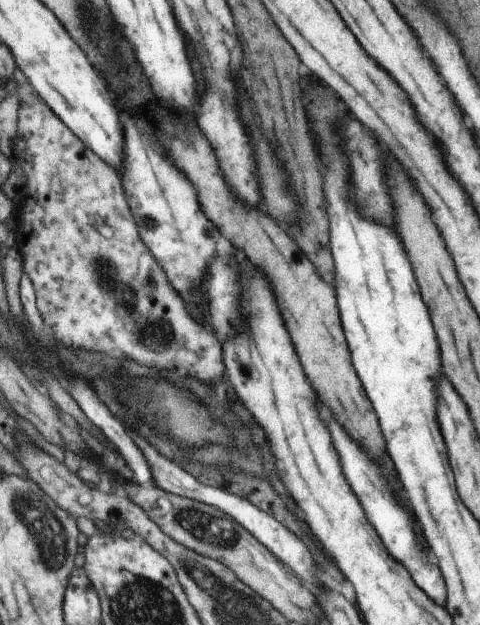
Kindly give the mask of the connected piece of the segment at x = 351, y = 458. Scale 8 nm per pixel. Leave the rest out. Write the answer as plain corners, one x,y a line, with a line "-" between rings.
330,419
328,431
332,433
332,445
336,445
336,453
340,453
340,465
344,465
344,477
348,477
348,485
352,485
352,491
356,493
356,497
360,497
360,505
364,505
364,513
368,513
368,521
372,521
372,527
376,529
376,533
380,533
380,541
384,541
384,547
388,549
388,553
392,553
392,557
396,557
396,561
400,561
408,569
408,573
416,577
416,585
420,585
420,589
424,589
424,593
428,593
432,601
442,605
444,583
438,573
438,567
428,561
426,545
418,533
414,519
408,517
406,511
398,505
378,467
356,447
354,441
350,441
350,437
342,431
342,427

